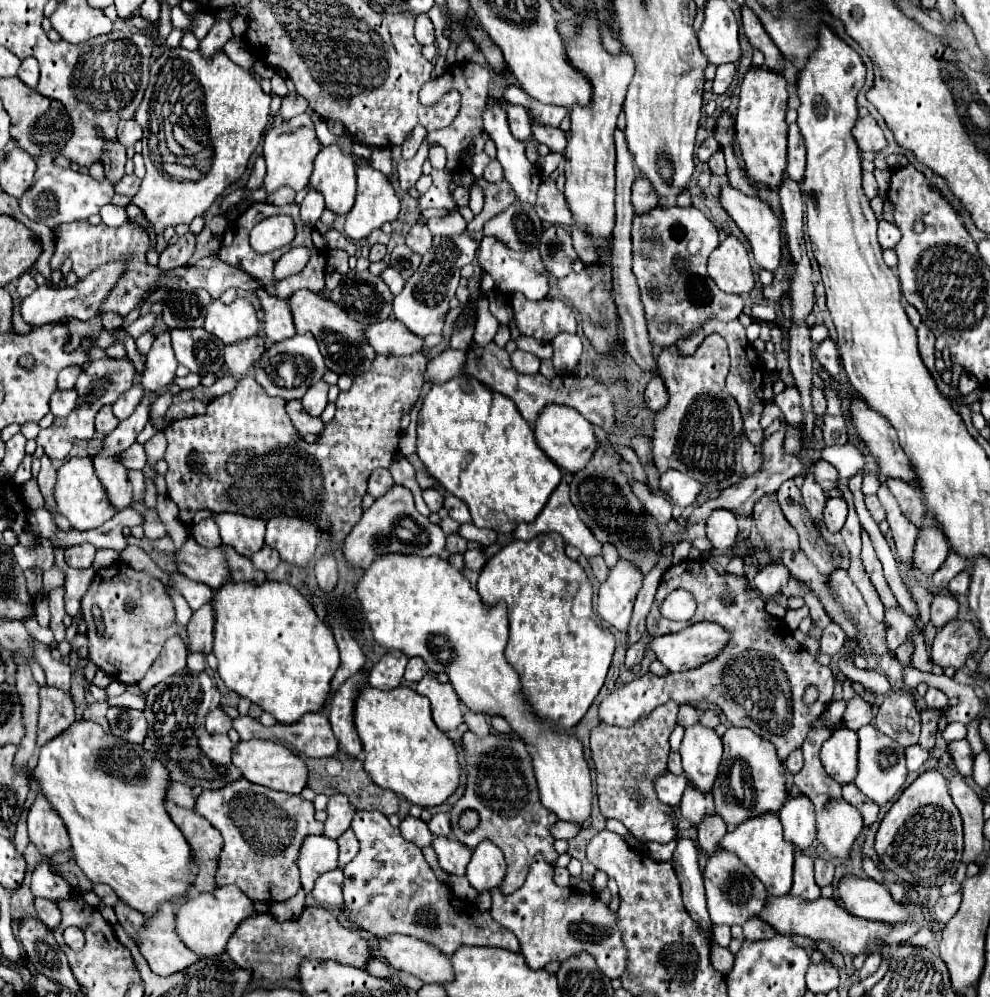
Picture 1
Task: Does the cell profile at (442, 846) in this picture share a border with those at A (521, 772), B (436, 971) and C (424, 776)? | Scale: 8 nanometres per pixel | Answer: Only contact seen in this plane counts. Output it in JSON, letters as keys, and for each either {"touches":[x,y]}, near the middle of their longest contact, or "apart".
{"A":{"touches":[462,843]},"B":"apart","C":"apart"}

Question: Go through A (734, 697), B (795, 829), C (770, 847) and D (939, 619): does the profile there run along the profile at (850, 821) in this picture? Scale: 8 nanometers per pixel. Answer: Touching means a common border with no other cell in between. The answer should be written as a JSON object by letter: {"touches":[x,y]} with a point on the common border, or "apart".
{"A":{"touches":[808,733]},"B":{"touches":[814,813]},"C":"apart","D":"apart"}

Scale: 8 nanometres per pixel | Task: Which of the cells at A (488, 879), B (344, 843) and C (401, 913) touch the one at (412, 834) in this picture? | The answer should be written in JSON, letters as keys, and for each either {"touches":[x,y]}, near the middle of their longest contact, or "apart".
{"A":"apart","B":"apart","C":{"touches":[408,841]}}

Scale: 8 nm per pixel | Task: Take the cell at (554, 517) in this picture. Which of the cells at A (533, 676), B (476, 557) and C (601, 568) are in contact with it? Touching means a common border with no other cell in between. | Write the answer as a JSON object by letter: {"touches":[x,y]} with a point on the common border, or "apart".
{"A":{"touches":[543,533]},"B":"apart","C":{"touches":[593,555]}}

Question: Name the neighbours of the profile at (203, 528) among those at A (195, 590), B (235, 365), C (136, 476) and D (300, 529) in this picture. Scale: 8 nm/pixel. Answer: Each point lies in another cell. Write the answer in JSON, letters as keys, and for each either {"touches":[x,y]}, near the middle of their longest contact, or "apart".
{"A":"apart","B":"apart","C":"apart","D":"apart"}

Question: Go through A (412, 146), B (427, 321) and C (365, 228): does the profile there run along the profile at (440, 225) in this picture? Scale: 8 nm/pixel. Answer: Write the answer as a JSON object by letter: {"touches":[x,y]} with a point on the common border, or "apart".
{"A":"apart","B":{"touches":[448,236]},"C":"apart"}

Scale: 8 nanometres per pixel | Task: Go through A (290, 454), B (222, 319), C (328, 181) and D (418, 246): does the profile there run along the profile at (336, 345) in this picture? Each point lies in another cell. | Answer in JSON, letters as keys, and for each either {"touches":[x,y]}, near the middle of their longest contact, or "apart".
{"A":{"touches":[367,369]},"B":"apart","C":"apart","D":"apart"}

